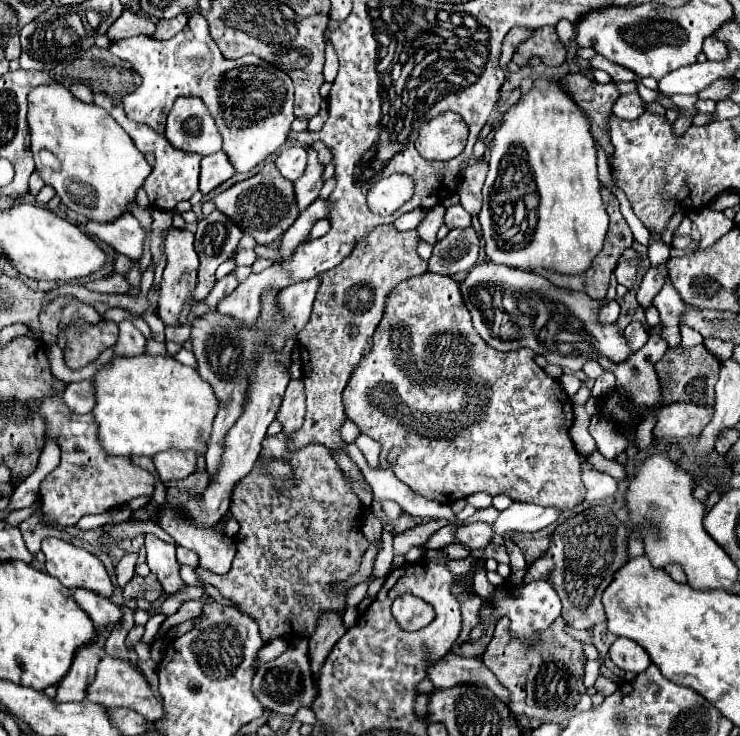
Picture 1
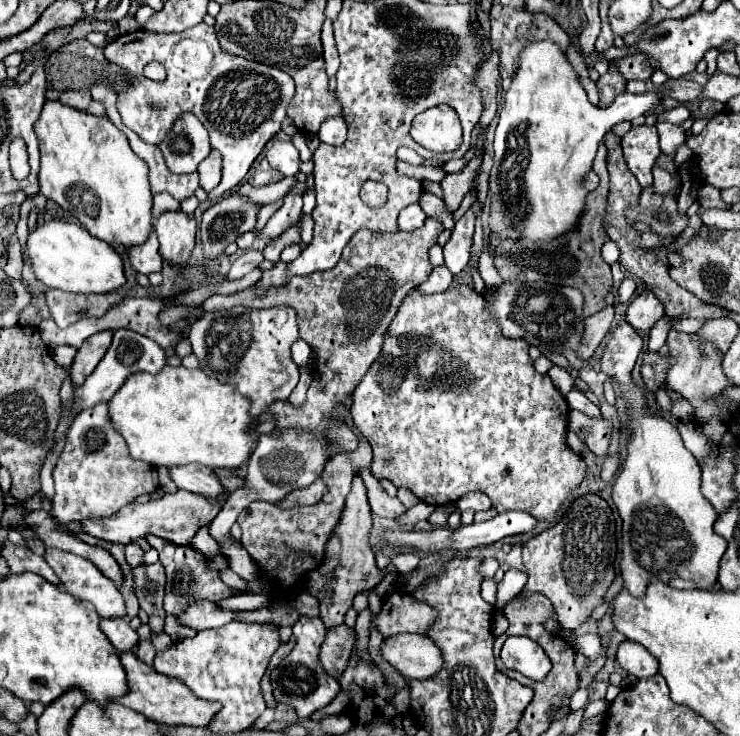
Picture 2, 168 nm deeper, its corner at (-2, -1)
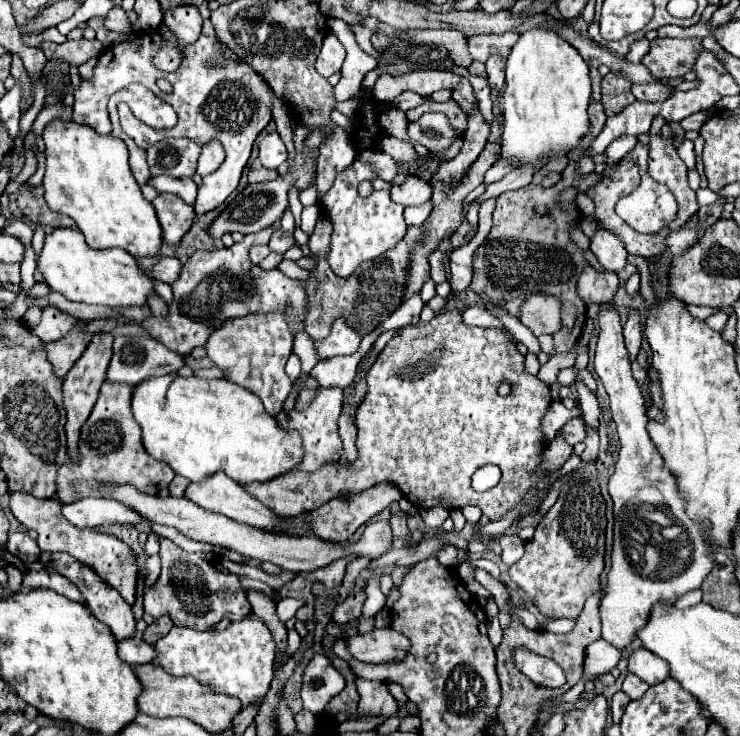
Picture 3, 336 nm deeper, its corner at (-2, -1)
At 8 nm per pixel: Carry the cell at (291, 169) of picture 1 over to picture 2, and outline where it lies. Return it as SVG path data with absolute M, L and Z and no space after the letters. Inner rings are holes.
M273 141L267 149L267 161L285 177L293 177L299 173L299 151L291 141Z

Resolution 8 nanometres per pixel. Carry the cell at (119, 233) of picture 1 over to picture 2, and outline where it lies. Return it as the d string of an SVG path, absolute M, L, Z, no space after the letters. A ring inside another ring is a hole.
M151 233L151 237L143 243L143 245L137 245L137 247L129 247L129 259L131 259L131 265L143 273L143 275L151 275L155 271L161 271L163 269L163 259L159 255L159 241L157 241L157 235Z

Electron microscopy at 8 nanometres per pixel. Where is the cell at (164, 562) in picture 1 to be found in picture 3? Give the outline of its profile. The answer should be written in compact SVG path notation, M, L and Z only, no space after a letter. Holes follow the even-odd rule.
M157 535L157 539L161 545L159 555L163 567L157 583L143 595L145 613L149 613L153 619L169 615L175 625L197 631L207 631L225 615L235 621L251 615L251 605L243 587L239 585L239 577L229 573L215 553L187 553L163 535Z

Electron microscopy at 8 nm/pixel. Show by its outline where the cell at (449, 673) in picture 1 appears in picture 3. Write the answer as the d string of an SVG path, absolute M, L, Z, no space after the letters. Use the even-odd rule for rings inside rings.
M373 629L371 633L365 633L365 635L353 635L347 639L349 643L349 651L351 655L355 655L359 661L367 661L367 663L401 663L407 653L409 653L409 639L395 631L395 629Z

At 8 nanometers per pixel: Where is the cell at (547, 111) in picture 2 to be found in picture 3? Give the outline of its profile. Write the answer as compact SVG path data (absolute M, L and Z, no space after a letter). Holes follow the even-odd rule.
M537 27L519 35L507 59L499 159L517 163L515 169L521 169L539 161L545 167L549 161L571 153L591 127L587 113L591 91L589 65L555 31Z

